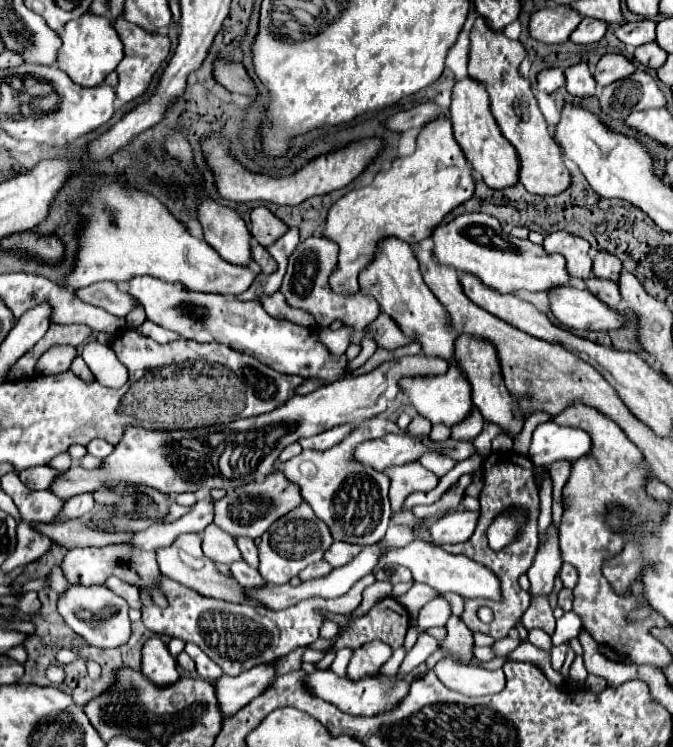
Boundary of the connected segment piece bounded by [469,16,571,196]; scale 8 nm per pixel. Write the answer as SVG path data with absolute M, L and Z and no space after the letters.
M479 16L469 34L469 76L481 80L487 86L491 98L491 112L503 132L503 136L517 148L521 160L519 182L531 194L557 196L571 186L571 174L563 164L563 154L557 142L551 138L545 118L531 92L529 80L519 74L519 64L527 56L525 46L519 40L509 40L503 32L491 30L487 20Z

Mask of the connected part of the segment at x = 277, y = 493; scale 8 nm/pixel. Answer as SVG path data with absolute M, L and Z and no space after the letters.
M273 470L263 482L249 482L225 498L215 502L215 524L231 534L233 538L239 536L249 536L249 538L259 538L277 518L283 514L299 508L303 504L301 490L295 482L289 482L287 476L281 470Z

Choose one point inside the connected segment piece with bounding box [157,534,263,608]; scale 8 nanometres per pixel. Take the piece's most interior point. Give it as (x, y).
(183, 562)

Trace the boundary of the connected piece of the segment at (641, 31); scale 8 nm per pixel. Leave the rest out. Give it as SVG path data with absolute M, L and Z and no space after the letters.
M639 20L639 22L627 22L617 28L617 38L625 42L627 46L641 46L647 42L655 42L655 20Z

